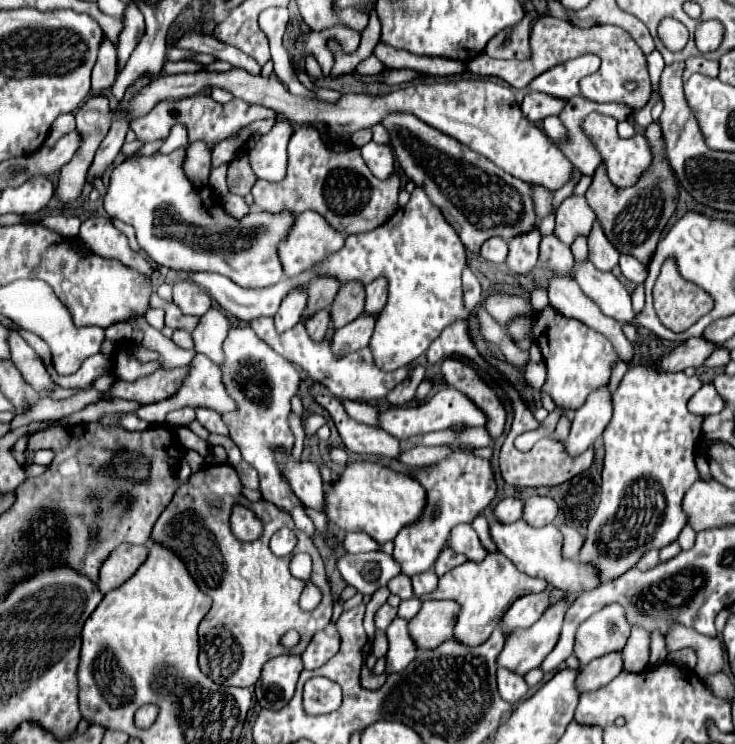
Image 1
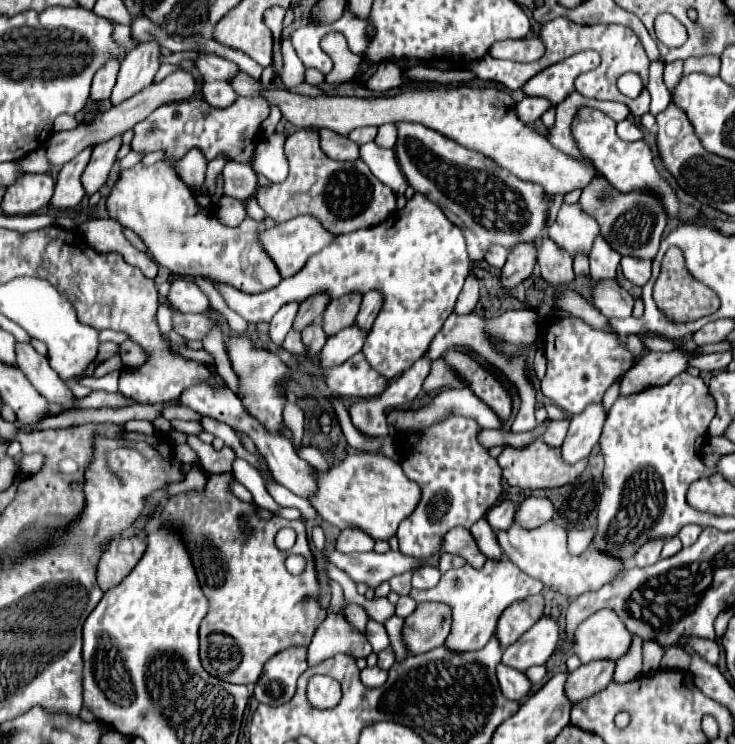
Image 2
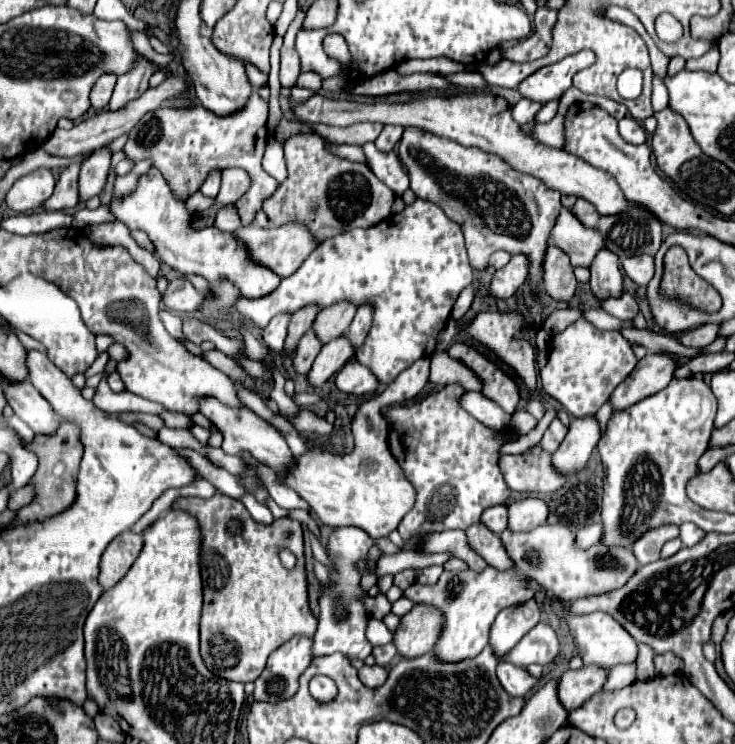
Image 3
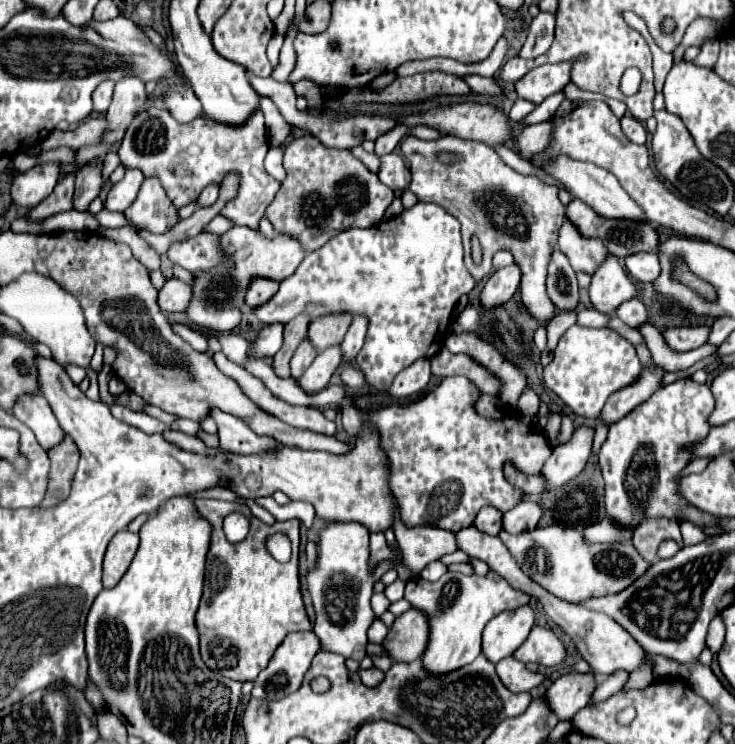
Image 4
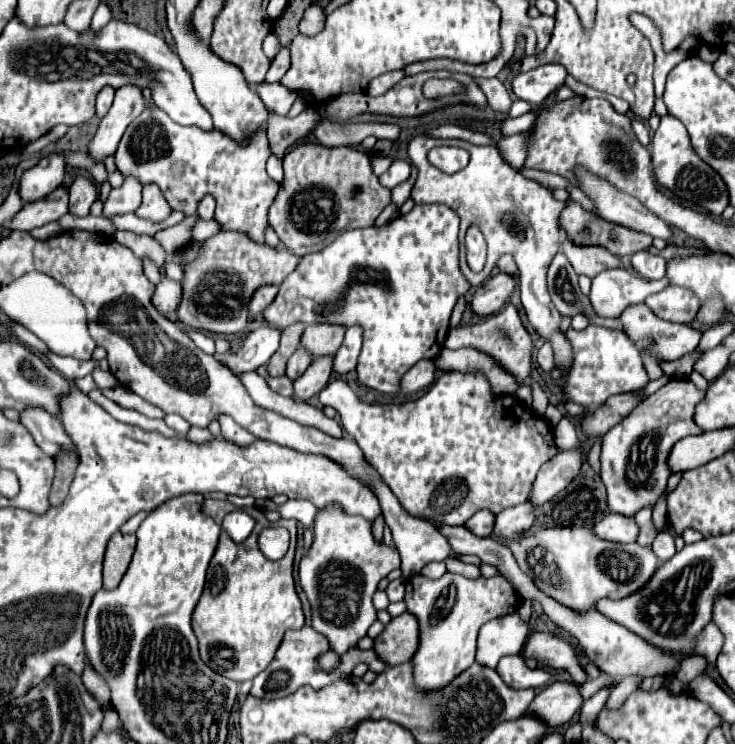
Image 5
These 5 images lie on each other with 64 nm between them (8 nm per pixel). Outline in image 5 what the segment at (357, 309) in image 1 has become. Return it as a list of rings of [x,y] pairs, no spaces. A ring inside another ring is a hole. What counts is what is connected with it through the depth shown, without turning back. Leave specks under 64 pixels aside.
[[[318,324],[318,326],[306,326],[302,334],[302,346],[316,358],[326,354],[336,354],[342,340],[344,340],[346,326],[330,326],[330,324]]]

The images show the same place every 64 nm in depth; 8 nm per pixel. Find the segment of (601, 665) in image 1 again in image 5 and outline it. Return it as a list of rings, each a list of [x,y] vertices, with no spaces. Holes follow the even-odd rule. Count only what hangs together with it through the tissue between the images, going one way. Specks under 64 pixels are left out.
[[[556,680],[546,686],[530,704],[528,712],[536,714],[550,726],[564,726],[582,708],[584,698],[580,686],[572,680]]]

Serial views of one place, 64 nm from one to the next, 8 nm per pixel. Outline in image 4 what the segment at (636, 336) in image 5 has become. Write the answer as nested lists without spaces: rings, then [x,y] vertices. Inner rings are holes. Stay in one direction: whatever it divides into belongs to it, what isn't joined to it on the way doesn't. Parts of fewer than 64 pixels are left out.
[[[630,300],[630,302],[624,302],[622,306],[618,306],[614,316],[618,316],[628,326],[636,328],[638,324],[646,322],[646,306],[640,300]],[[676,326],[664,330],[666,344],[676,352],[688,352],[708,342],[710,326]]]

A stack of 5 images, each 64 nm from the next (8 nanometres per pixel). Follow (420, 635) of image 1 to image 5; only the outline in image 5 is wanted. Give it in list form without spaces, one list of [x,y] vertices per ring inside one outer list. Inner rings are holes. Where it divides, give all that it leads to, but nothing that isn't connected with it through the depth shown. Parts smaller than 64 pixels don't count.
[[[404,612],[386,626],[386,630],[374,640],[374,650],[390,666],[410,662],[414,650],[418,650],[418,618]]]

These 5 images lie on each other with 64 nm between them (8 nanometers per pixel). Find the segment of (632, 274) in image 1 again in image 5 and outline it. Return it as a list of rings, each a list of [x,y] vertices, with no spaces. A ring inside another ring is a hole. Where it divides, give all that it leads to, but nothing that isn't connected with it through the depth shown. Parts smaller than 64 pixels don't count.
[[[646,250],[636,252],[630,258],[630,264],[632,264],[634,272],[638,272],[646,280],[660,280],[666,274],[666,260],[656,254],[650,254]]]

